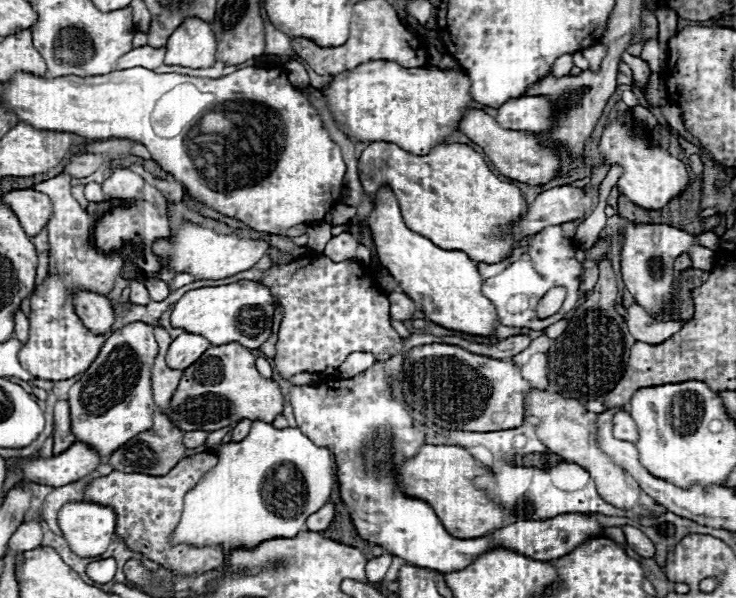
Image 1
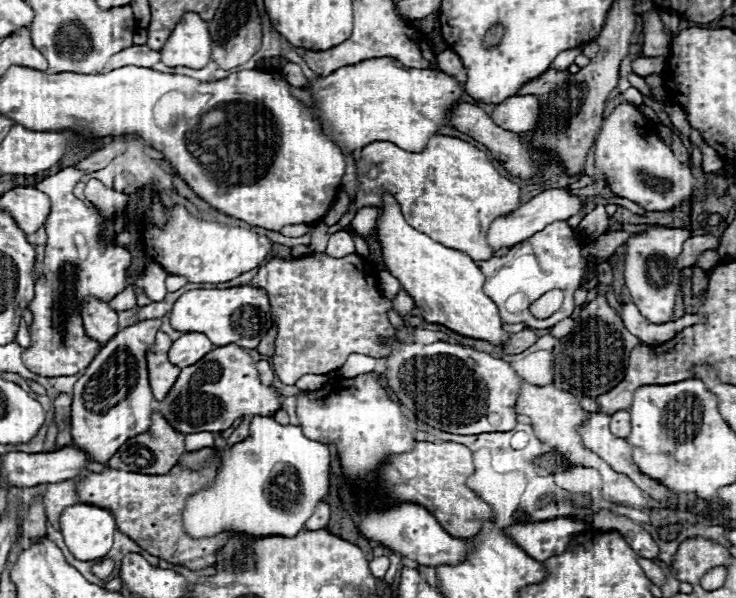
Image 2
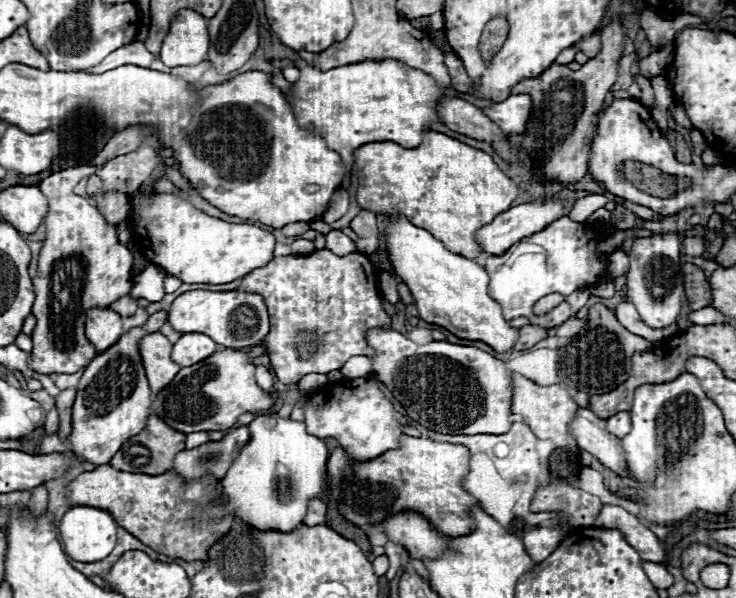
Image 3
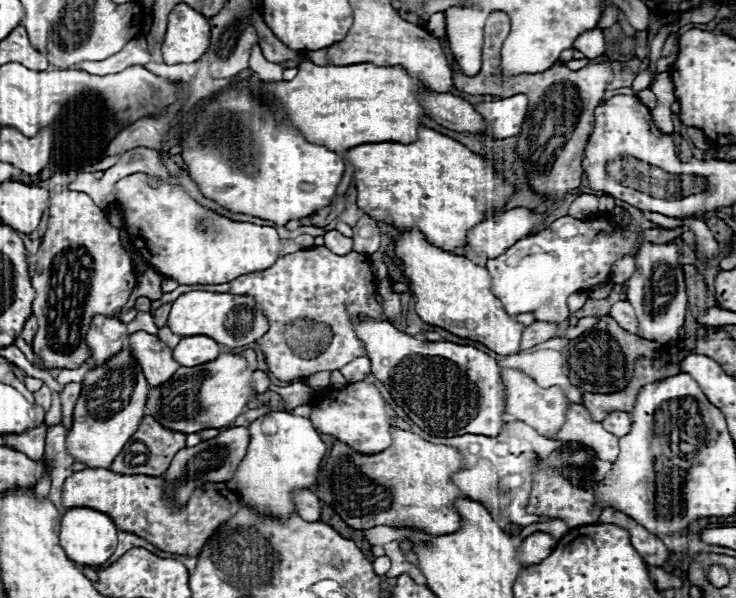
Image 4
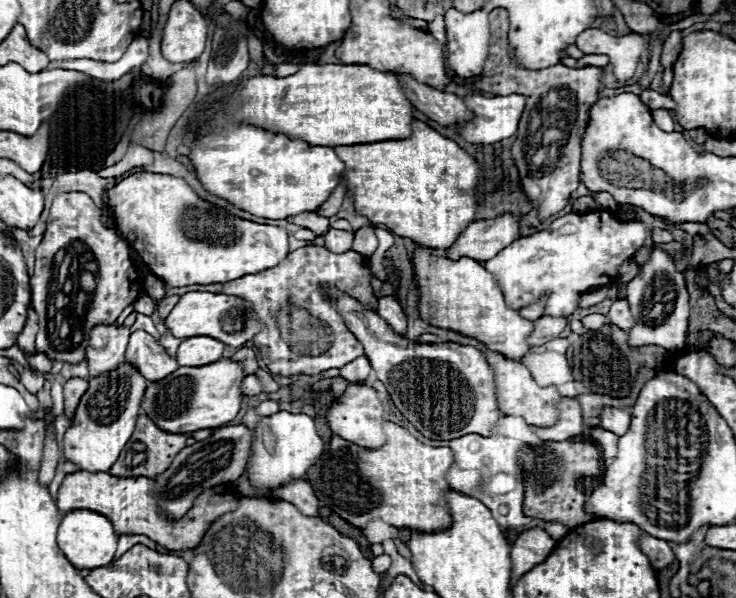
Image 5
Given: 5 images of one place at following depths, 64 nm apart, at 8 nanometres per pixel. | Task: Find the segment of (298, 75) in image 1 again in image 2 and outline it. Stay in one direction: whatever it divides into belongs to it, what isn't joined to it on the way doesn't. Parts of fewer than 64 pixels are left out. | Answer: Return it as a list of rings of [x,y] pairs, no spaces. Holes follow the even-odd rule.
[[[288,62],[284,68],[282,68],[282,76],[288,80],[290,86],[296,86],[296,88],[302,88],[306,84],[306,76],[302,74],[302,68],[294,62]]]

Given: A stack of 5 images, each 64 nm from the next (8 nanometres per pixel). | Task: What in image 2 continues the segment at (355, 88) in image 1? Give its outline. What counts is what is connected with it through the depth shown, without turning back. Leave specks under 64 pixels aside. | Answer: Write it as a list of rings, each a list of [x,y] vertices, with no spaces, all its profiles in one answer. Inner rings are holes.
[[[372,58],[354,66],[340,68],[338,72],[332,72],[328,76],[318,76],[314,82],[308,82],[304,88],[310,90],[316,100],[316,108],[310,108],[314,112],[314,118],[320,122],[328,122],[332,130],[330,138],[334,140],[334,144],[344,144],[348,152],[364,148],[370,142],[382,142],[382,140],[394,142],[396,146],[408,152],[422,152],[428,140],[436,136],[442,126],[448,126],[452,108],[460,104],[462,96],[466,94],[464,84],[458,82],[454,76],[426,68],[406,70],[406,66],[402,66],[398,60],[392,58]]]

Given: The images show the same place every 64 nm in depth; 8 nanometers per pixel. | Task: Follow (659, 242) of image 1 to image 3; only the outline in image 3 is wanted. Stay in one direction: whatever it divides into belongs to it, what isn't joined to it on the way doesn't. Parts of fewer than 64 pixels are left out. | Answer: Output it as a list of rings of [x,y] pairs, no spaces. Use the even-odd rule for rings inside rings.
[[[670,232],[670,234],[652,234],[648,238],[634,238],[632,248],[628,252],[630,270],[626,274],[626,290],[630,302],[640,312],[642,320],[650,328],[664,328],[676,322],[680,304],[684,300],[684,286],[680,274],[680,246],[684,234]]]

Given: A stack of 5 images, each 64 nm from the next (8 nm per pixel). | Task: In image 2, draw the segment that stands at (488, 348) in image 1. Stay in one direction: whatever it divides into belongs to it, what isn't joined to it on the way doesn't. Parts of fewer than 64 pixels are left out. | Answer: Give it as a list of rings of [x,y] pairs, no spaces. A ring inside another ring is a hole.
[[[524,328],[522,332],[512,334],[506,344],[502,344],[502,352],[508,354],[508,356],[520,354],[520,352],[524,352],[526,348],[530,348],[536,340],[538,340],[538,336],[534,334],[534,330],[532,330],[532,328]]]

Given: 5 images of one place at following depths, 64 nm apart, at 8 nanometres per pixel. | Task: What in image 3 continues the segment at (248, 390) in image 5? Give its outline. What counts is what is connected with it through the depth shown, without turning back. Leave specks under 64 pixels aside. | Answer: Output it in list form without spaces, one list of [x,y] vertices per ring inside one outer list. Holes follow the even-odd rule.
[[[256,366],[256,380],[264,390],[272,390],[274,384],[274,374],[270,372],[268,366]]]

